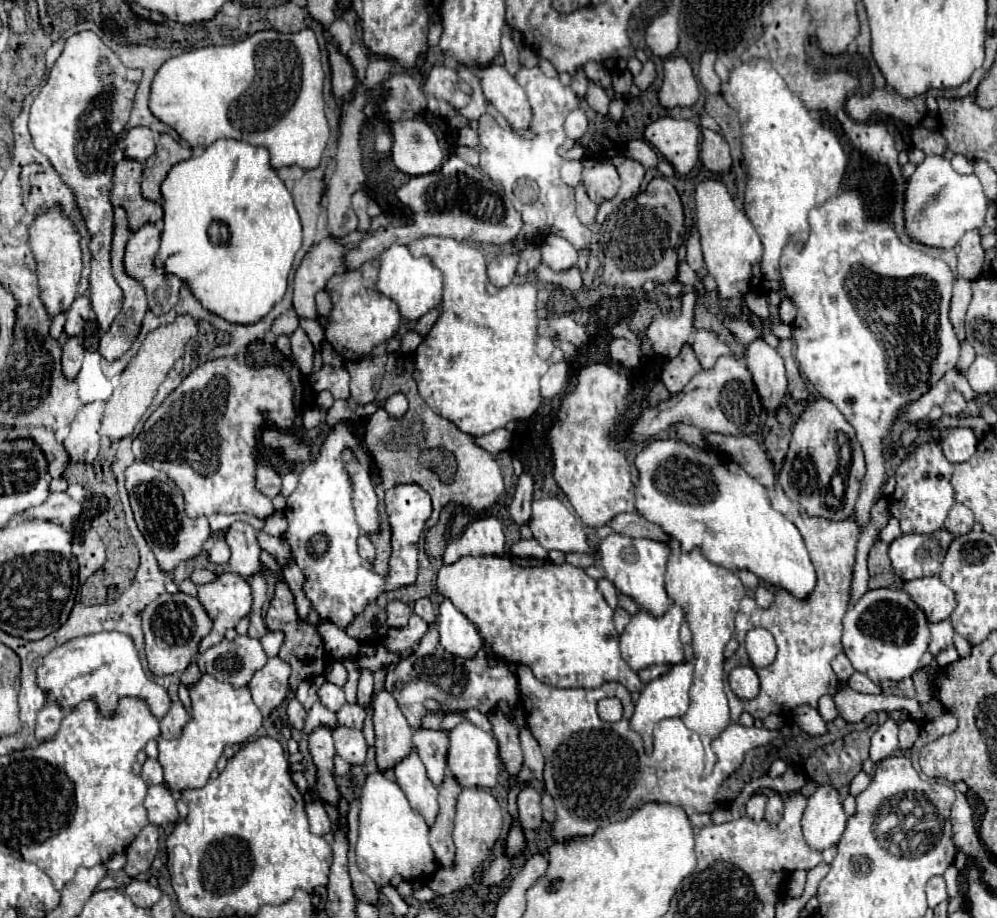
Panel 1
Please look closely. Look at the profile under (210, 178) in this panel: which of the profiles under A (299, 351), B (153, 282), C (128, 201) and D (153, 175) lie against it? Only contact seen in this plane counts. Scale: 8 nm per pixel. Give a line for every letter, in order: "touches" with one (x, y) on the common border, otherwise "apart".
A: apart
B: touches (161, 267)
C: touches (162, 213)
D: touches (168, 174)

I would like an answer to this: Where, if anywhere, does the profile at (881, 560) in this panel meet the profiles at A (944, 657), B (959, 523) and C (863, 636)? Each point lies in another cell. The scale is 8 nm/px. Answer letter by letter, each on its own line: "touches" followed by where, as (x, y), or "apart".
A: apart
B: apart
C: touches (881, 587)

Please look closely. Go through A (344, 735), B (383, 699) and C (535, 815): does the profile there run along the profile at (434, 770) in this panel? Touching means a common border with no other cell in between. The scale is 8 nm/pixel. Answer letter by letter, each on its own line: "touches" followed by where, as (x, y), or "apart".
A: apart
B: touches (412, 740)
C: apart

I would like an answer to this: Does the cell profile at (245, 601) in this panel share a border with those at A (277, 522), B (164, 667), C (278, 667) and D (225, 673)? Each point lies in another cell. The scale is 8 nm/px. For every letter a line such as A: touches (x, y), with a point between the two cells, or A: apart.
A: apart
B: touches (209, 618)
C: apart
D: touches (212, 646)

